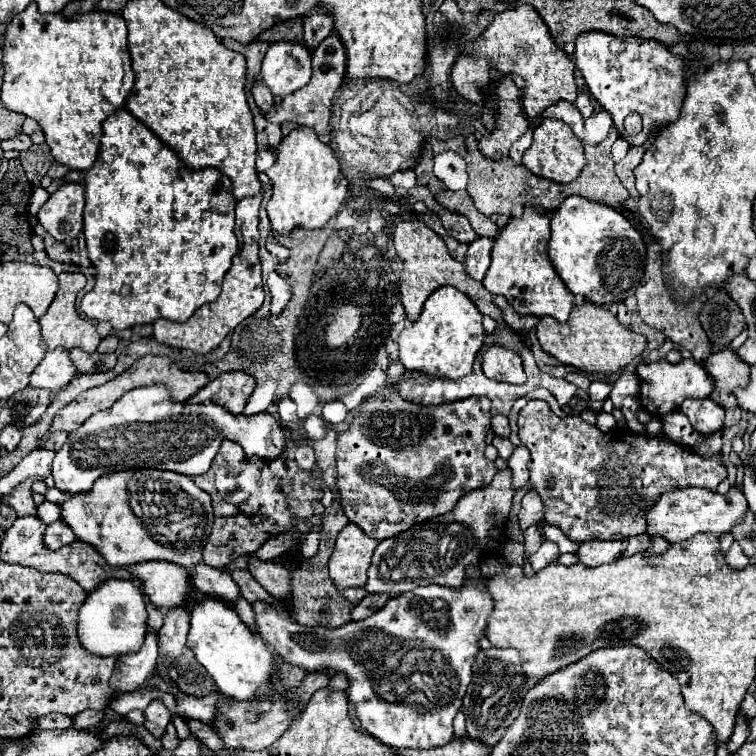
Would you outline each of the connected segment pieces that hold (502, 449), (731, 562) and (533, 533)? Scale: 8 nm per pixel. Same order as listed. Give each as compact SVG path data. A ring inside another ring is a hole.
M495 435L495 439L493 439L493 445L497 447L497 451L499 451L499 457L501 459L509 459L511 457L511 451L513 451L513 443L509 441L509 439L503 439L503 437L497 437Z
M733 543L733 545L731 545L725 561L727 561L727 565L729 565L731 569L745 569L745 567L751 563L751 561L745 557L745 553L743 553L743 549L741 549L739 543Z
M537 525L525 529L523 535L525 535L525 541L523 541L523 545L525 545L525 559L529 559L529 555L533 555L541 547L543 537L541 537L541 531L539 531Z

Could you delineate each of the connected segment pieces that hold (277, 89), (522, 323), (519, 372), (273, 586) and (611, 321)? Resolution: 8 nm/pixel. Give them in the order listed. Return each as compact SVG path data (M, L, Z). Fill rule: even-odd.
M275 41L269 45L261 67L261 81L273 95L285 97L311 79L311 55L305 45Z
M495 297L495 305L503 311L503 317L505 317L505 321L515 329L515 331L531 331L537 323L539 323L539 319L537 317L533 317L533 315L519 315L519 313L515 313L515 309L503 299L503 297Z
M491 347L483 355L483 373L505 383L523 383L527 379L521 367L521 357L503 347Z
M247 555L247 569L253 577L279 599L289 599L289 579L291 573L277 561L261 561L255 555Z
M585 301L581 307L573 307L569 319L559 323L555 319L543 319L543 349L557 357L565 365L573 365L583 373L605 375L611 377L619 373L625 365L629 365L635 357L643 355L647 347L647 339L625 329L615 315L597 307L591 301Z

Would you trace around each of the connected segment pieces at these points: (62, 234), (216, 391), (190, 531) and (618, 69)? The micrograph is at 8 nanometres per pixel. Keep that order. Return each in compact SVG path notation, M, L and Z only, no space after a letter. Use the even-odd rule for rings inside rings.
M65 183L41 207L37 219L51 237L55 237L61 243L67 243L75 239L83 229L83 207L85 207L83 185Z
M231 371L231 373L223 373L217 379L209 381L203 389L199 389L185 405L189 403L217 403L221 407L225 407L229 413L243 413L245 409L245 401L247 397L253 393L255 389L255 379L241 373L241 371Z
M127 469L99 477L91 491L77 493L63 505L63 521L73 529L77 539L95 545L111 567L133 567L145 561L169 561L193 569L203 561L203 545L215 521L211 497L199 489L191 477L161 469Z
M585 31L575 41L575 65L581 71L591 95L611 115L619 135L633 147L649 141L653 131L663 129L679 117L681 101L687 91L687 61L673 55L663 43L639 37L615 37L603 31ZM629 113L639 113L643 119L643 131L637 137L629 137L623 129L623 121Z

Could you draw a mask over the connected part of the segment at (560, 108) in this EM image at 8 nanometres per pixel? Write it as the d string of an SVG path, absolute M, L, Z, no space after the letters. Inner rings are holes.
M557 101L553 105L549 105L545 111L543 111L543 117L549 117L549 119L559 119L563 123L567 123L571 127L571 131L575 133L575 137L583 137L583 117L581 113L577 111L577 107L569 101Z

